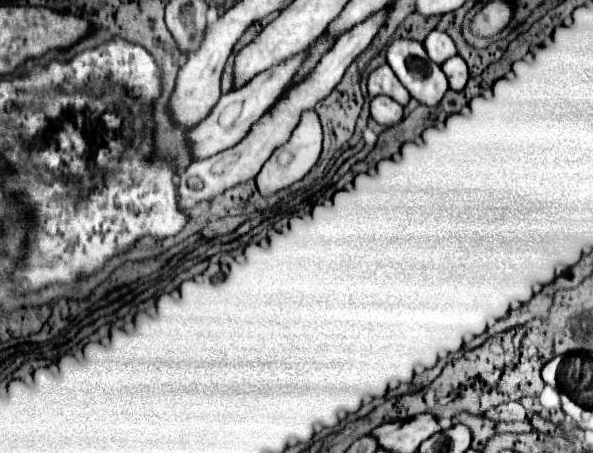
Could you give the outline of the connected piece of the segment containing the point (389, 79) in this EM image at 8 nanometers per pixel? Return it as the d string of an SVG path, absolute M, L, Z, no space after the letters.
M381 65L379 69L375 69L371 75L369 75L369 95L375 97L375 95L387 95L391 99L395 99L399 105L407 105L411 95L409 91L401 85L401 81L395 77L395 73L391 71L389 65Z

